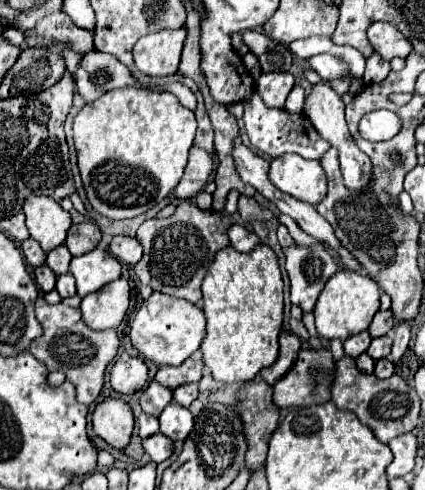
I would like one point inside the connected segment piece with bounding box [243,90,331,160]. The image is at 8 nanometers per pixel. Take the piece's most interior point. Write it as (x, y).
(274, 132)

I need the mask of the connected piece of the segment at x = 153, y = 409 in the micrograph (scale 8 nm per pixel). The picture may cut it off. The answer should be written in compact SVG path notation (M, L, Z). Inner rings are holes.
M153 380L141 394L141 408L145 414L159 416L171 400L173 400L173 390L167 386L161 386Z

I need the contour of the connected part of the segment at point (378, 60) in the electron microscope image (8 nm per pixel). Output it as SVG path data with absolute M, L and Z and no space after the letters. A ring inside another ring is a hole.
M373 52L373 56L367 60L367 68L365 68L365 76L363 82L371 84L371 82L381 82L385 80L385 76L391 72L391 66L387 60L383 60L377 52Z

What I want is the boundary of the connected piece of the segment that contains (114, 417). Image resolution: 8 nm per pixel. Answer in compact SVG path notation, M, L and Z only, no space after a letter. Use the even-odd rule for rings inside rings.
M103 400L93 412L93 430L99 438L117 450L123 450L133 436L135 418L127 402L123 400Z

